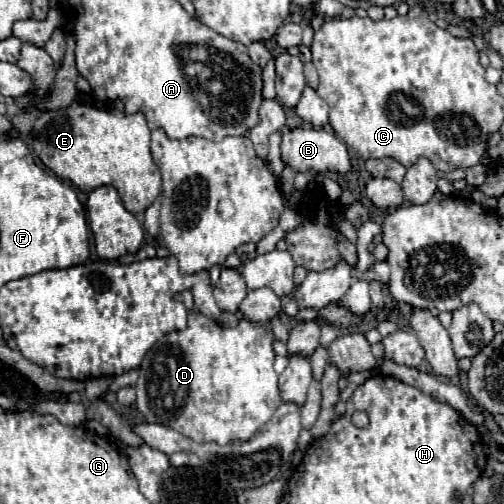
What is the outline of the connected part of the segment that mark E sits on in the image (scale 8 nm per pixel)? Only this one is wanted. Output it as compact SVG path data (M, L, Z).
M75 103L59 111L43 111L33 125L33 149L37 157L55 175L59 175L61 179L69 179L81 191L93 191L95 187L101 187L101 185L115 187L121 195L125 209L133 215L143 213L161 193L161 173L151 159L149 139L151 139L151 131L147 127L143 113L125 115L117 110L95 109L81 103Z

